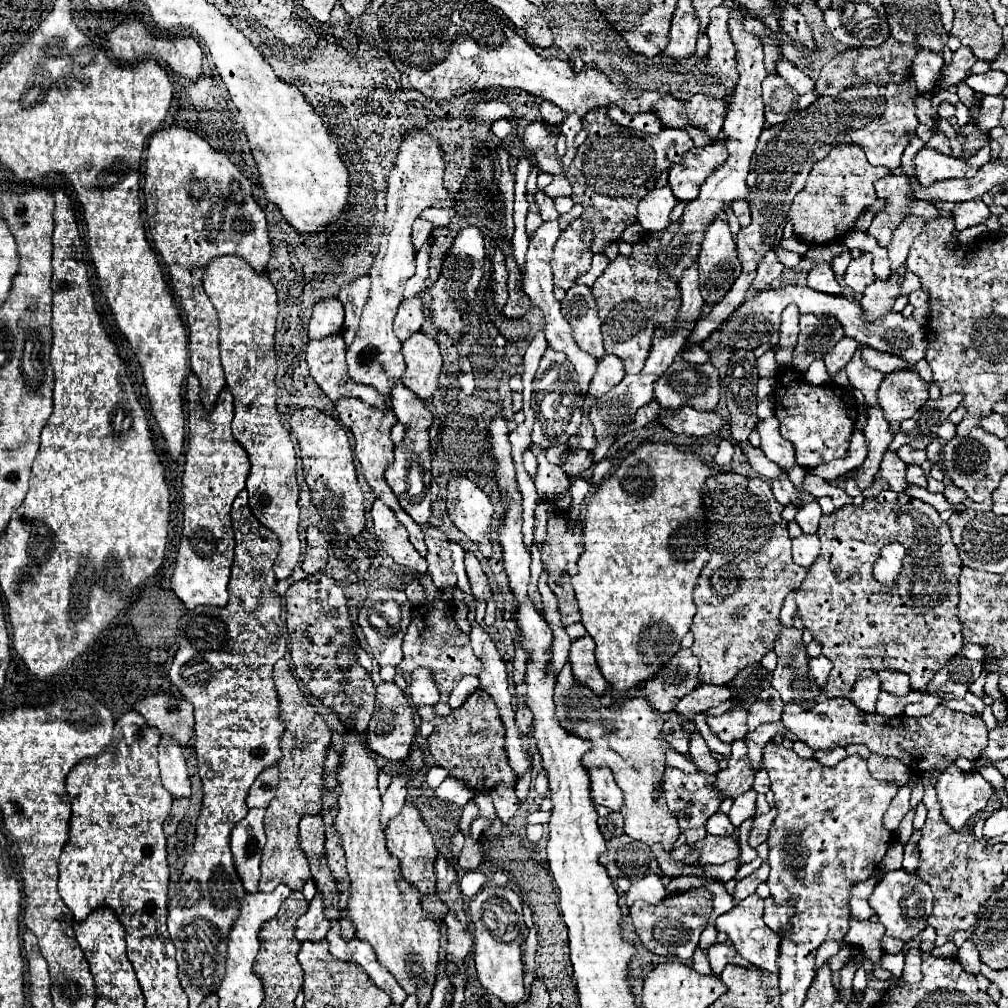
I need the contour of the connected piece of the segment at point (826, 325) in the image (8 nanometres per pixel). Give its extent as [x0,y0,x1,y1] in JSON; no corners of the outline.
[793,315,843,375]

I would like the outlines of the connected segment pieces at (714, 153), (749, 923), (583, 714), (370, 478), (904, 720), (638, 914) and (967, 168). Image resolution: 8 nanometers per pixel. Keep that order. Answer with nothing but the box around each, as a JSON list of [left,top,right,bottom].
[[669,141,729,201],[715,893,781,973],[555,665,679,853],[335,397,427,555],[783,693,987,773],[631,887,713,961],[915,147,991,185]]

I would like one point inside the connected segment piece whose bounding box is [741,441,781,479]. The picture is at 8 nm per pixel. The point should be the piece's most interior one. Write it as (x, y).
(757, 460)

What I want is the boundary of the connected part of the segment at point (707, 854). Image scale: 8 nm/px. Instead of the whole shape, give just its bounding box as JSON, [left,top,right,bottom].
[697,835,739,865]

